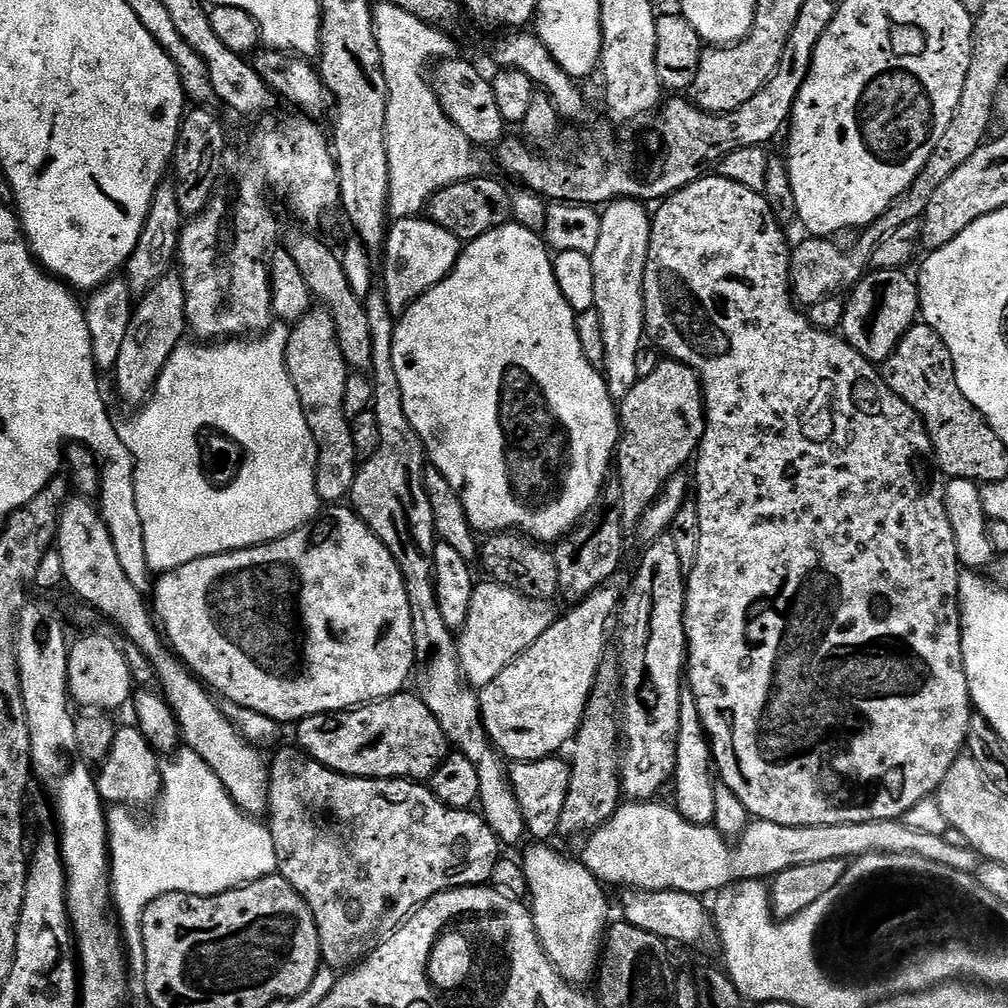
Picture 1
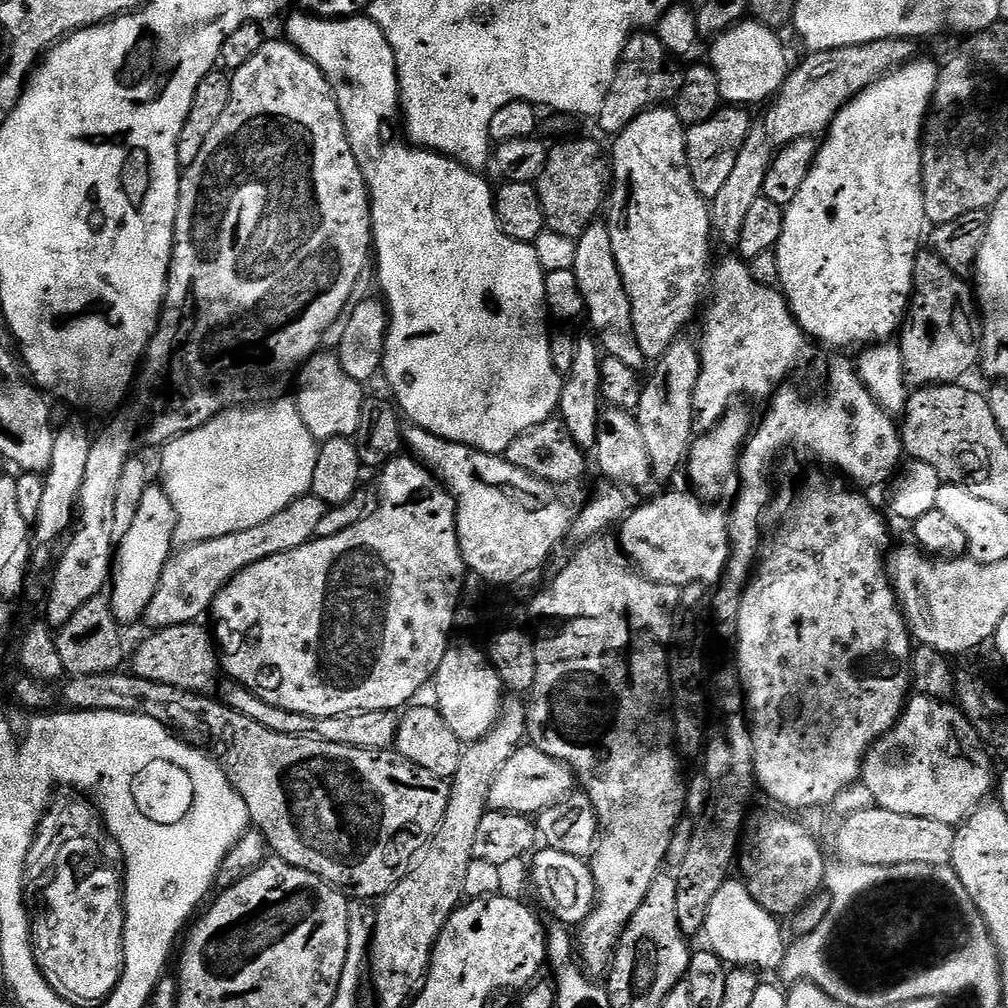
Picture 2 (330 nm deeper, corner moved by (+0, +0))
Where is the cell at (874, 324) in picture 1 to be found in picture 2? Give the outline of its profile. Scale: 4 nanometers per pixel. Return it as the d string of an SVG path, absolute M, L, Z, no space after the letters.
M921 250L914 258L912 299L908 315L898 333L904 382L909 389L929 384L954 384L977 367L982 343L982 312L974 288L965 277L954 274L942 258L931 250Z

